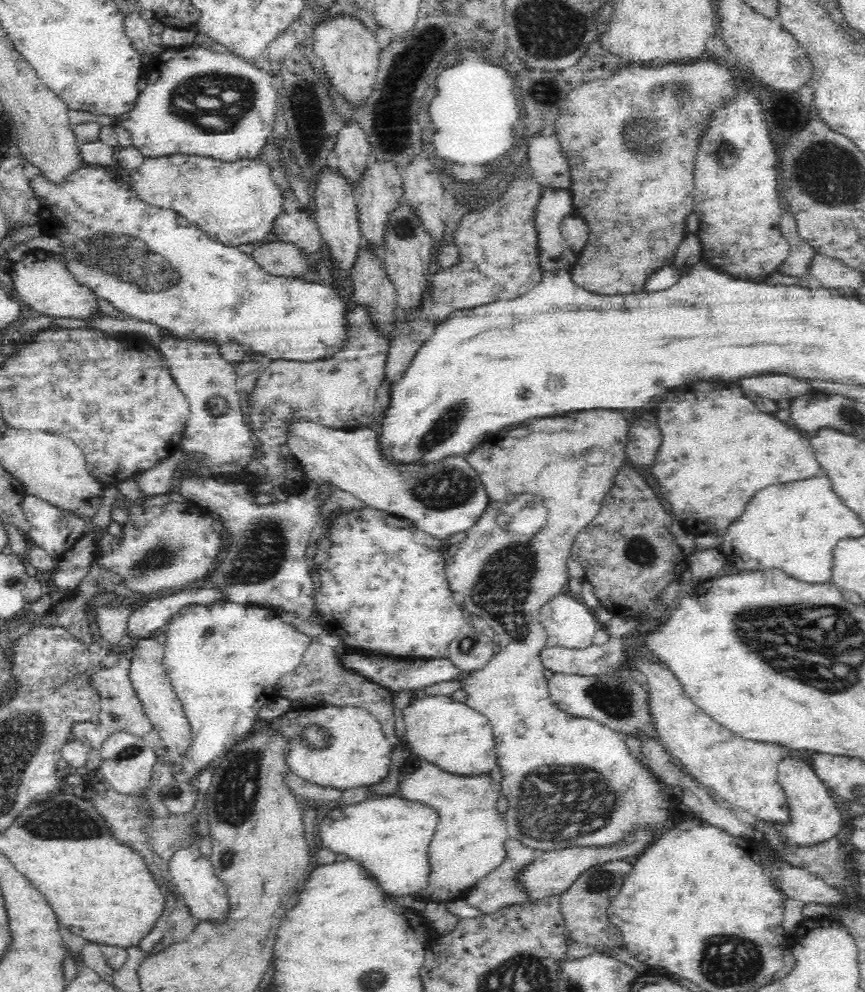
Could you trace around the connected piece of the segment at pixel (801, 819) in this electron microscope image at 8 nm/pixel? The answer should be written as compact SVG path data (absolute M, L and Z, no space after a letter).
M794 756L783 758L778 768L777 780L788 797L792 814L790 824L774 825L778 831L782 831L792 843L808 845L808 847L837 836L838 830L843 825L840 810L836 808L834 795L829 787L822 784L822 780L816 775L810 762L806 762L802 758L794 758Z

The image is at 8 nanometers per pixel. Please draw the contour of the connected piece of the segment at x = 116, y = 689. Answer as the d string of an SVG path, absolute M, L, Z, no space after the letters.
M129 655L121 656L119 662L112 668L100 669L92 676L92 687L98 691L100 699L99 718L96 722L86 721L76 724L72 728L72 737L82 745L100 751L106 737L116 731L126 731L130 734L143 737L153 729L150 719L144 714L142 705L132 688L129 677Z

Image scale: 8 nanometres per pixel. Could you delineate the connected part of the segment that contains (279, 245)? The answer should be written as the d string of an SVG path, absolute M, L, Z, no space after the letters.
M273 241L256 246L251 257L264 272L275 276L302 277L310 260L288 242Z

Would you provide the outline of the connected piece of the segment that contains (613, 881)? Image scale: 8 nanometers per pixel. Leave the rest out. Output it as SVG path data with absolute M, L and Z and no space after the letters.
M616 860L592 866L583 872L577 882L574 882L568 890L560 895L560 908L566 929L567 937L577 943L590 946L596 951L604 951L624 948L624 936L622 931L610 922L607 908L610 906L613 896L620 892L620 886L624 878L630 874L633 864L626 860Z

